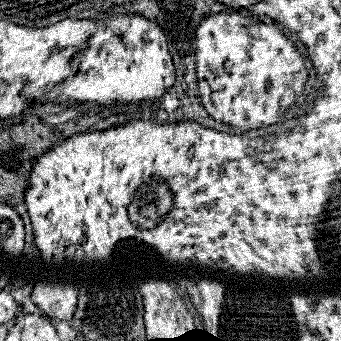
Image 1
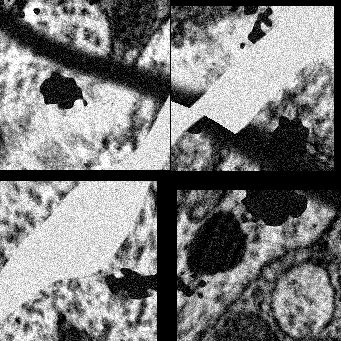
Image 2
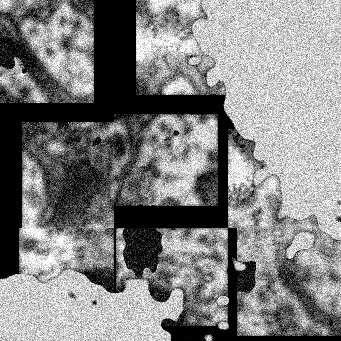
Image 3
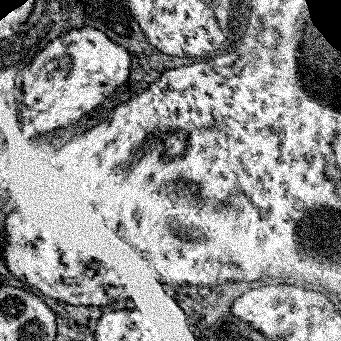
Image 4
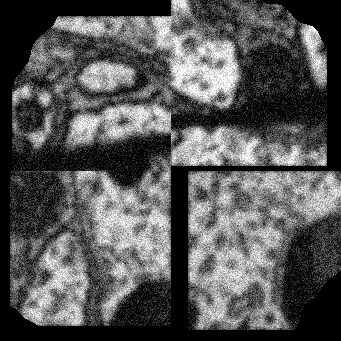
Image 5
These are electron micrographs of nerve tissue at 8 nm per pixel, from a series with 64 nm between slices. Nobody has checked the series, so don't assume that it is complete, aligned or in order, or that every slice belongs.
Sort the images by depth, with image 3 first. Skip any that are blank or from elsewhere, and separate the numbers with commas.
3, 4, 1, 5, 2

